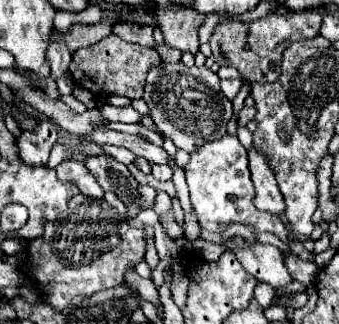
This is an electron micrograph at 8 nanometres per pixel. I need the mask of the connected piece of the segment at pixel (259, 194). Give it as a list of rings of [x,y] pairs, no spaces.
[[[258,149],[248,151],[248,161],[250,161],[250,173],[252,173],[252,183],[254,183],[254,205],[260,211],[268,211],[272,215],[280,215],[286,205],[282,199],[282,193],[278,191],[276,179],[272,169],[268,169],[266,157]]]

